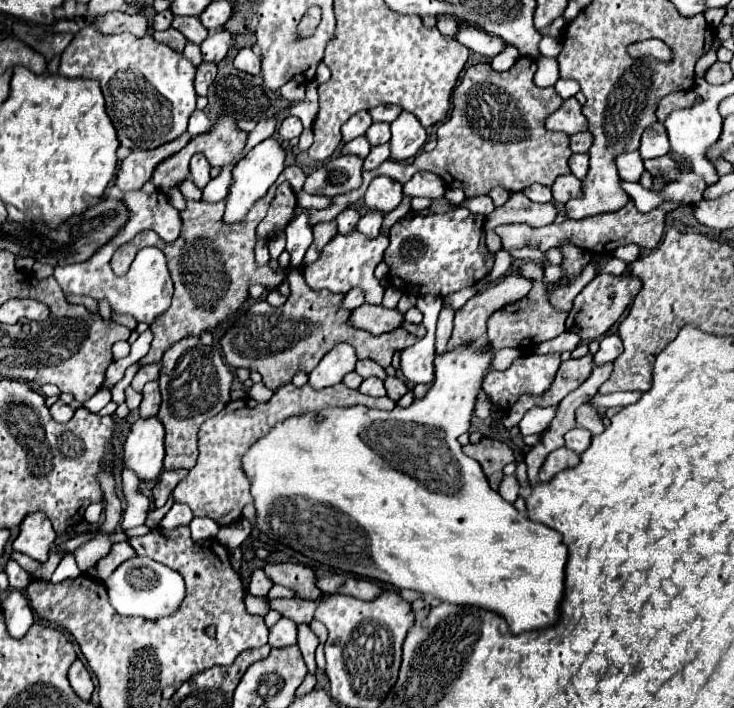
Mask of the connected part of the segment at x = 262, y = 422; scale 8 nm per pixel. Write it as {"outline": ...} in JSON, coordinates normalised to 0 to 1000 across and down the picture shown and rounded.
{"outline":[[[398,541],[384,544],[373,552],[373,561],[365,569],[351,569],[343,564],[335,564],[322,572],[322,566],[313,566],[297,586],[278,595],[270,609],[270,654],[256,665],[256,671],[240,685],[237,705],[245,710],[253,710],[267,730],[283,730],[294,736],[297,742],[313,742],[330,730],[330,716],[343,708],[341,702],[341,679],[335,679],[335,671],[327,662],[327,648],[338,637],[338,631],[362,614],[379,595],[398,589],[403,583],[428,581],[436,583],[447,575],[477,575],[477,572],[499,572],[510,578],[537,578],[540,569],[531,561],[504,561],[493,558],[490,552],[474,549],[471,544],[460,541],[455,547],[444,549],[425,549],[422,544],[403,547]]]}

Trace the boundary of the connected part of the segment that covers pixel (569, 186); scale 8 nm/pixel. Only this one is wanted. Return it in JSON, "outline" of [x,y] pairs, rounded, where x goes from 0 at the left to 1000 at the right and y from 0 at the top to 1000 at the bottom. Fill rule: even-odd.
{"outline":[[[766,247],[755,256],[752,267],[752,278],[760,287],[771,287],[779,278],[790,278],[793,267],[790,267],[790,253],[785,253],[782,247]]]}

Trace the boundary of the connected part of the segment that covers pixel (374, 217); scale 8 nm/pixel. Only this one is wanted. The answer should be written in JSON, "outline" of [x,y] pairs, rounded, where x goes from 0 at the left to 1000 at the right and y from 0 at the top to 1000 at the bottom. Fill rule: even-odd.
{"outline":[[[501,298],[496,306],[490,306],[485,323],[488,323],[490,329],[496,329],[501,338],[510,338],[510,335],[515,335],[515,329],[518,329],[518,318],[520,318],[520,301],[515,301],[515,298]]]}

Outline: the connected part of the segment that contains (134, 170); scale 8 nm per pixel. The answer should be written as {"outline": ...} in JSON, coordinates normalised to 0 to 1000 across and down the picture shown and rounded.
{"outline":[[[251,188],[245,191],[243,196],[226,202],[226,205],[218,205],[207,213],[196,213],[196,210],[183,210],[166,230],[163,230],[163,239],[158,244],[158,264],[163,270],[183,270],[183,267],[191,267],[199,256],[204,256],[210,239],[232,219],[243,216],[256,199],[262,196],[259,188]]]}

